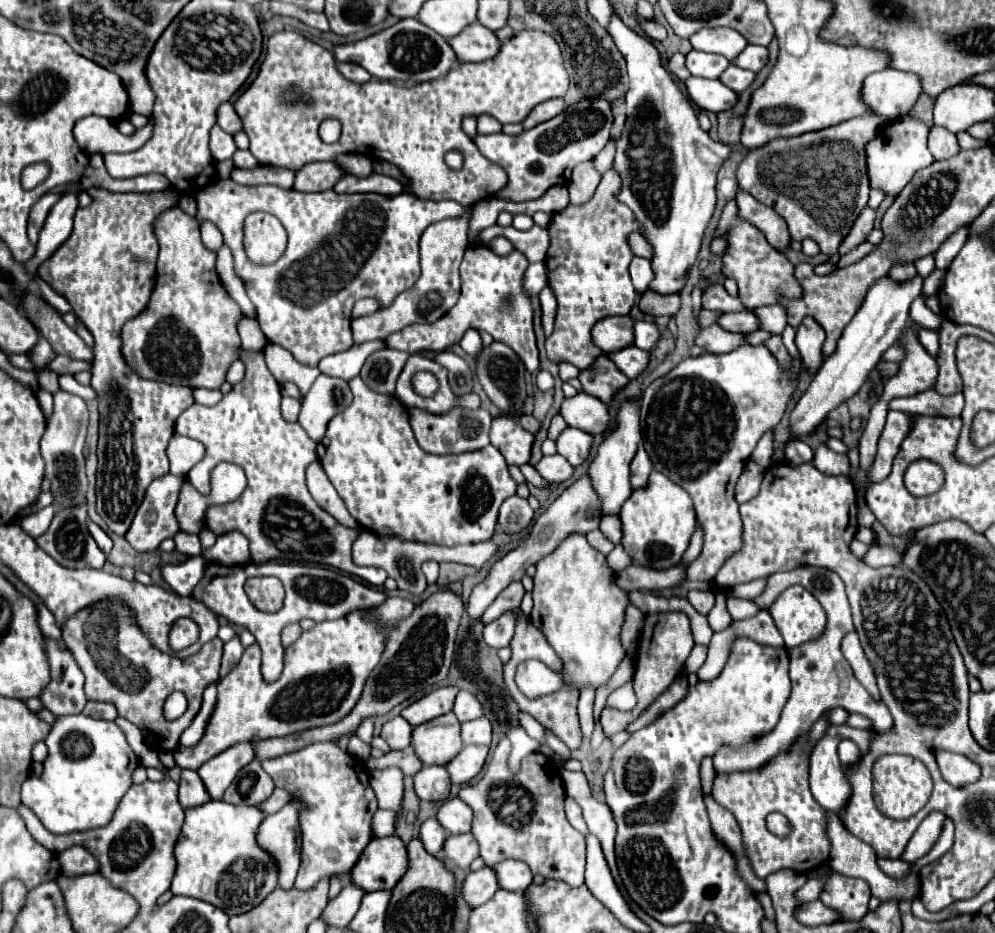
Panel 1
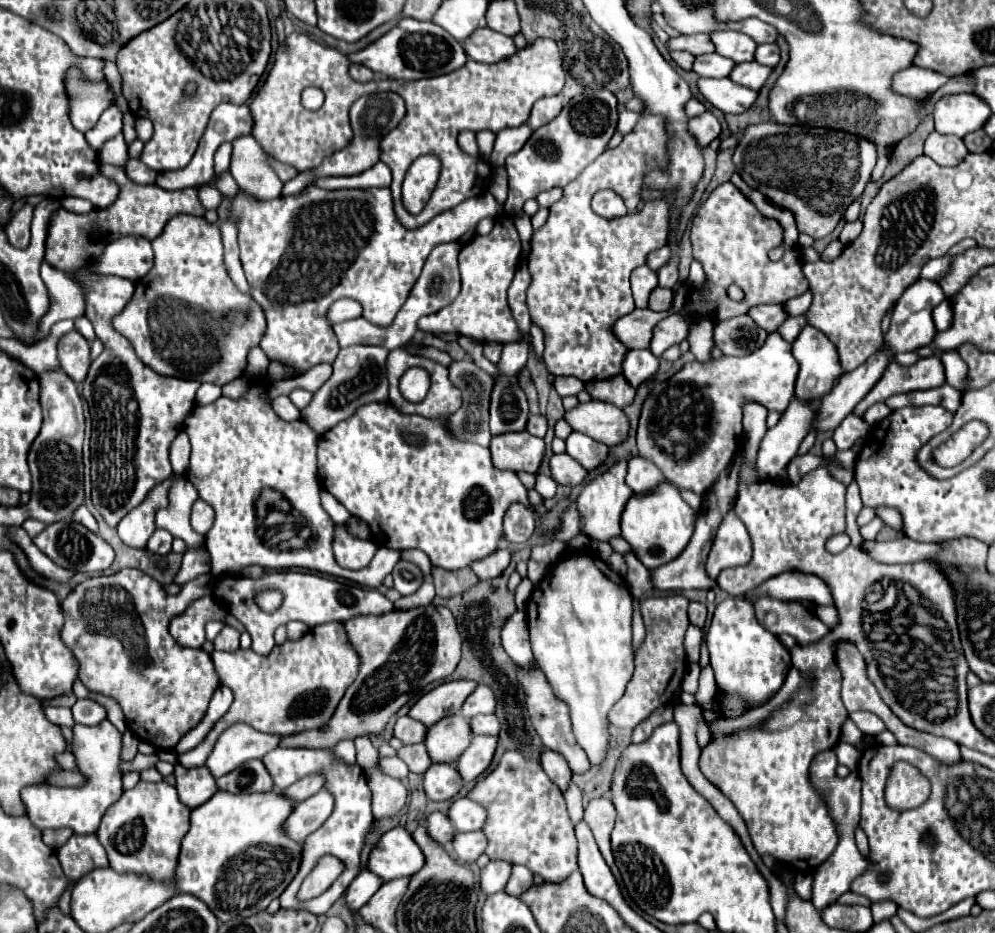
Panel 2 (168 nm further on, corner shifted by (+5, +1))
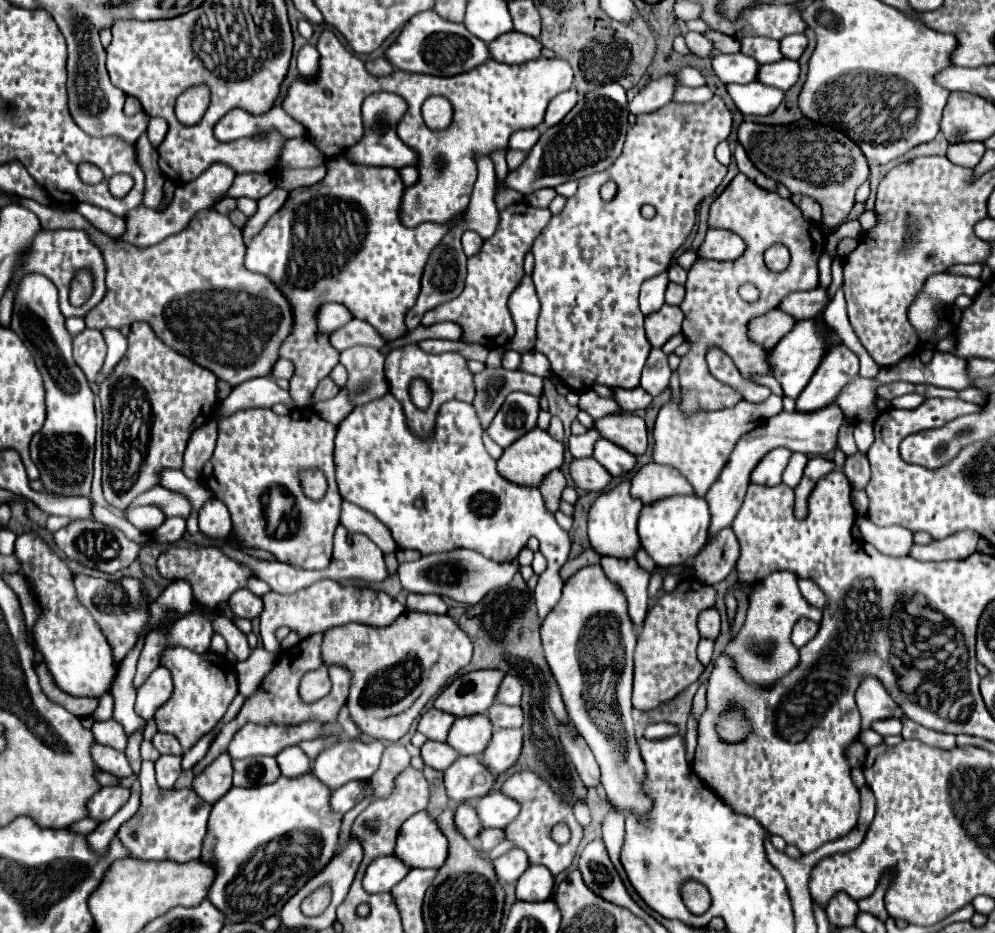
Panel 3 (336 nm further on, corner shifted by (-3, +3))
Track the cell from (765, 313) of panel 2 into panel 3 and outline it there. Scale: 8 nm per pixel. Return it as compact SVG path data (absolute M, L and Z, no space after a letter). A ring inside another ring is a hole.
M815 288L809 292L793 292L781 302L781 310L795 316L797 320L815 318L817 314L823 314L829 304L827 288Z

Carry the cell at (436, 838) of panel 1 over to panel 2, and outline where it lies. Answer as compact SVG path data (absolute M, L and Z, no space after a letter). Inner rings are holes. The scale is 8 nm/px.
M433 812L427 816L427 834L435 842L439 842L439 846L449 846L455 836L455 830L443 812Z

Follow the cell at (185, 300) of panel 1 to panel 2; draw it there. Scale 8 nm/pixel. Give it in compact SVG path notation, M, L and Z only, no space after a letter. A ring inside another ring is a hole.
M177 214L153 240L153 252L155 264L151 272L139 280L135 300L113 318L113 328L131 342L141 362L161 376L211 382L217 386L241 376L249 348L257 346L265 332L265 316L261 306L257 306L249 294L241 294L227 276L219 226L207 224L205 218L199 216Z

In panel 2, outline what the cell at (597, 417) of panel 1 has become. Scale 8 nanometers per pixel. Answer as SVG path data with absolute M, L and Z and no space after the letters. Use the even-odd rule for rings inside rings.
M601 400L581 402L573 410L567 410L565 422L573 430L583 432L607 446L619 444L629 430L629 422L623 410Z

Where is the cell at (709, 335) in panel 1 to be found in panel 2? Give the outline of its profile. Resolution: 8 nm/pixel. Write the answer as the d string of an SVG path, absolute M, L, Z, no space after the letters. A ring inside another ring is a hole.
M737 316L715 324L713 342L725 356L747 356L765 342L767 332L751 318Z

